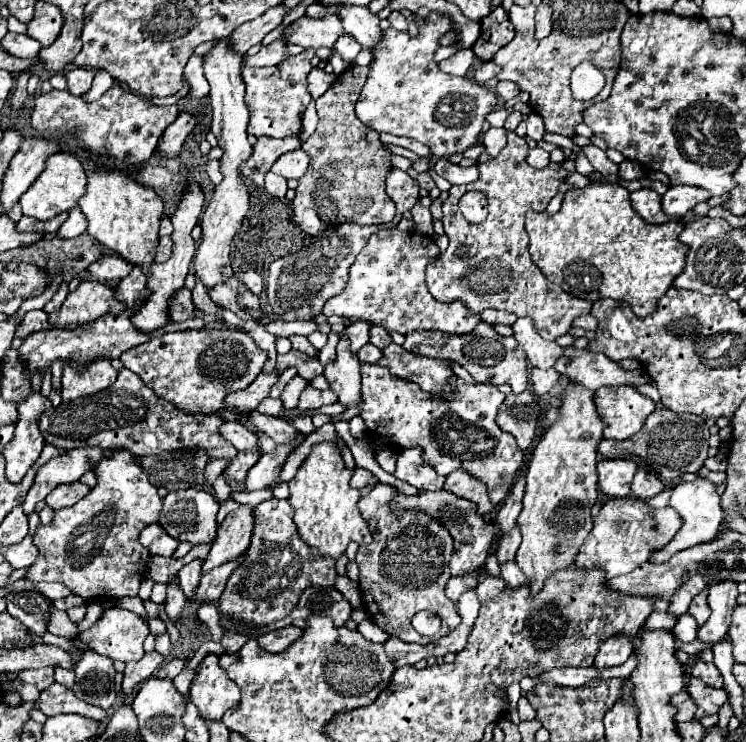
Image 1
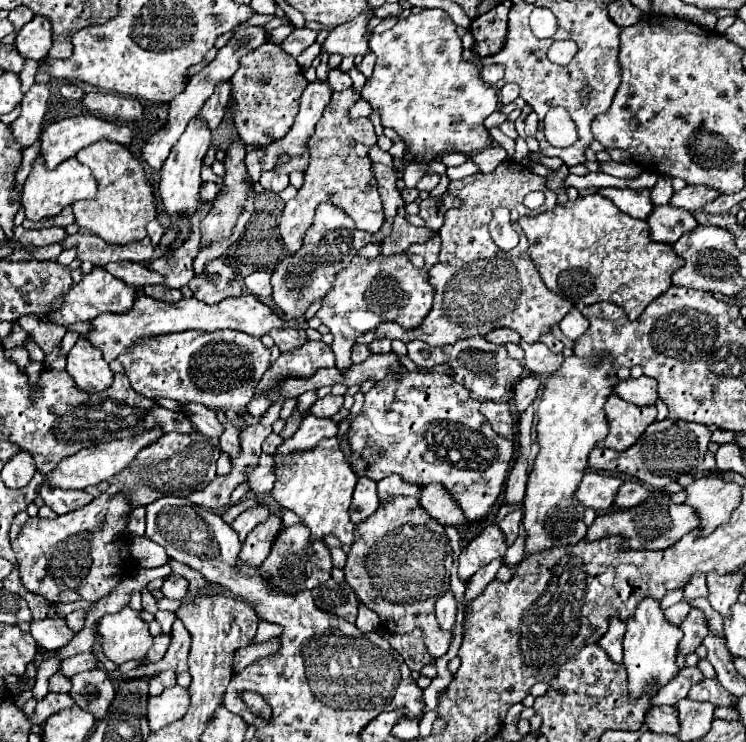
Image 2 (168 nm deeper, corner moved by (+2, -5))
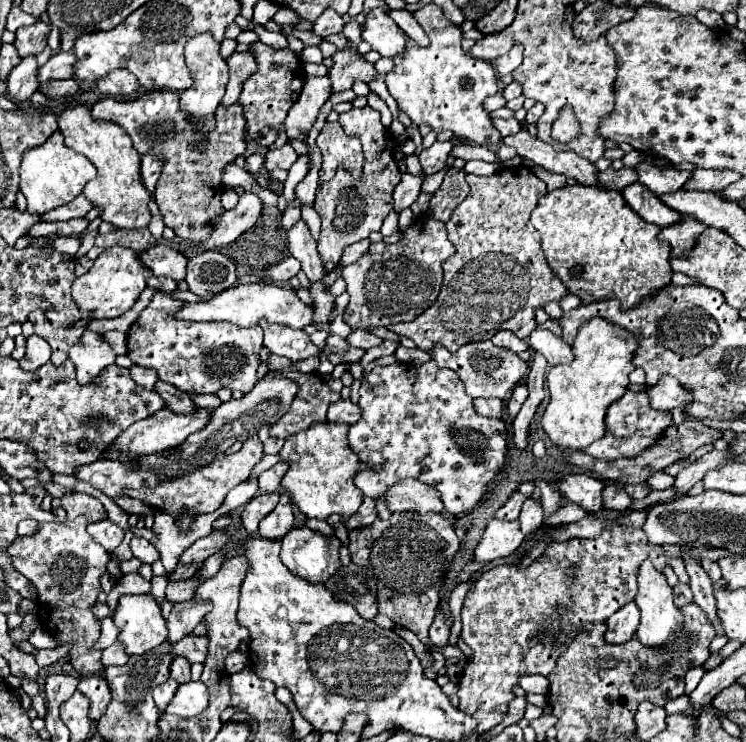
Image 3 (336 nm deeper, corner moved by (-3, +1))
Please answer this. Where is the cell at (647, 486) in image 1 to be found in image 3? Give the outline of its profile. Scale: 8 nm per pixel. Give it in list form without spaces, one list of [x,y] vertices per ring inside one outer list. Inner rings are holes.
[[[608,482],[602,492],[602,508],[604,510],[626,510],[634,498],[630,498],[624,490],[622,484],[618,482]]]

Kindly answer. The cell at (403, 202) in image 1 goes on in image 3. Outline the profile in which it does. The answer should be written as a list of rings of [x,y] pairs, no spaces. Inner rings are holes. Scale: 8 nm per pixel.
[[[368,106],[352,108],[348,112],[342,112],[338,116],[338,122],[348,136],[360,138],[364,152],[364,166],[360,178],[354,178],[344,166],[338,166],[336,174],[330,180],[318,184],[314,198],[314,208],[322,220],[318,252],[328,272],[338,264],[346,246],[368,238],[370,232],[380,230],[382,220],[392,210],[392,192],[400,182],[398,166],[394,160],[394,136],[388,128],[382,126],[380,114],[376,110]]]

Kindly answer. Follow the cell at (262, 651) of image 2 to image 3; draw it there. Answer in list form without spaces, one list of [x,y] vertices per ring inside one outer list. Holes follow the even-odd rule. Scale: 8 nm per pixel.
[[[242,652],[228,654],[226,660],[224,660],[224,666],[226,666],[226,672],[228,674],[234,674],[234,672],[242,670],[246,664],[248,664],[248,654],[242,654]]]

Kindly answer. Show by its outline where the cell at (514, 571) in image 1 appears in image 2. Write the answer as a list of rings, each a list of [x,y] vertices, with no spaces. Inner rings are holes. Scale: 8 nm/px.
[[[523,532],[517,536],[517,540],[507,548],[507,554],[503,556],[503,564],[507,568],[517,568],[521,564],[521,560],[525,558],[525,552],[523,552],[523,546],[525,546],[525,538],[523,538]]]

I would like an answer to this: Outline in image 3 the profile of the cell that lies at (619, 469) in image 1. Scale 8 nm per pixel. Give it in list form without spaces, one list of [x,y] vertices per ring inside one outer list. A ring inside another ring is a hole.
[[[570,474],[556,482],[556,490],[570,502],[582,506],[588,512],[602,510],[604,482],[586,474]]]

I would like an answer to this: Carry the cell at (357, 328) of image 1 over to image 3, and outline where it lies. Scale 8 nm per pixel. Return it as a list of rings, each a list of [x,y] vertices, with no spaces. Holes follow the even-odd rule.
[[[526,166],[498,170],[492,176],[468,174],[466,182],[470,184],[470,194],[454,210],[452,218],[446,224],[448,238],[456,246],[456,254],[452,256],[452,260],[444,262],[444,284],[436,302],[414,322],[400,322],[388,326],[388,330],[396,332],[398,336],[408,336],[410,340],[414,340],[414,344],[424,352],[432,350],[434,346],[444,346],[446,350],[454,352],[464,344],[490,340],[500,330],[510,330],[518,338],[528,338],[530,332],[536,328],[534,310],[550,300],[558,302],[564,294],[568,294],[566,286],[554,276],[544,258],[540,236],[524,234],[538,198],[548,192],[546,184],[538,180],[534,172]]]

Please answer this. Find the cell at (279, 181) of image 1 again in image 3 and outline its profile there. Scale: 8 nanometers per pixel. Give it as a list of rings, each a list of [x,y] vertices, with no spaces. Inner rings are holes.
[[[284,144],[282,148],[276,148],[272,152],[268,152],[266,156],[266,168],[268,172],[272,172],[274,168],[282,168],[282,170],[290,170],[290,166],[296,162],[298,154],[294,152],[294,148],[290,144]]]

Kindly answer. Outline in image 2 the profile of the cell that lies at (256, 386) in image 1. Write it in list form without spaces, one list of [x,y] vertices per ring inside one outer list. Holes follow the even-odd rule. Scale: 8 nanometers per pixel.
[[[307,340],[301,348],[281,354],[265,372],[261,378],[261,384],[257,386],[257,396],[267,396],[277,384],[281,384],[287,378],[309,378],[319,368],[333,368],[333,352],[323,342]]]

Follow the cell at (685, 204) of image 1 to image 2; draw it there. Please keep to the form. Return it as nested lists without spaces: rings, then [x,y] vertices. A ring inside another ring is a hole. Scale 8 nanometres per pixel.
[[[685,186],[683,190],[673,194],[669,204],[675,206],[675,208],[683,208],[687,212],[697,212],[707,202],[713,202],[717,196],[719,196],[717,190],[711,190],[711,188],[705,188],[705,186]]]

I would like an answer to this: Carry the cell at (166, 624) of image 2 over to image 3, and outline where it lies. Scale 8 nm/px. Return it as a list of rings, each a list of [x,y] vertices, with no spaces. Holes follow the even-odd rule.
[[[196,576],[188,578],[188,580],[178,580],[178,582],[168,582],[166,588],[166,598],[170,602],[184,602],[190,600],[196,594],[196,588],[202,584],[202,580],[198,580]]]

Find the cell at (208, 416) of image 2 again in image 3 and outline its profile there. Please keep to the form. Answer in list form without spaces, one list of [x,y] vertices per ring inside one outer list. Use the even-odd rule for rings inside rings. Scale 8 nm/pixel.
[[[158,380],[156,386],[154,386],[154,390],[162,396],[162,400],[166,402],[166,408],[174,410],[176,414],[188,414],[190,410],[194,410],[194,402],[190,400],[190,396],[186,392],[178,390],[176,386]]]

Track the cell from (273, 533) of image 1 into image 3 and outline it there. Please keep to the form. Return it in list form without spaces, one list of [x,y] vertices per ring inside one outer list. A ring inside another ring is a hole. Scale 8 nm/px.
[[[292,528],[282,538],[280,558],[294,576],[316,584],[316,582],[326,582],[342,566],[338,558],[338,548],[340,548],[340,540],[336,536],[324,536],[320,532],[312,532],[310,528]]]

